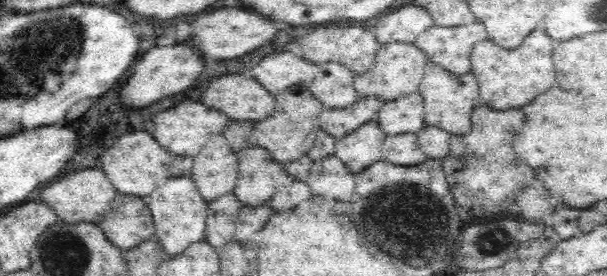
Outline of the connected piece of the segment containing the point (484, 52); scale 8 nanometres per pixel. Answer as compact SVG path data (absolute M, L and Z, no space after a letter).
M535 30L525 38L525 42L515 50L505 50L495 46L493 42L479 42L471 50L471 73L479 78L478 103L487 105L495 110L521 108L521 104L531 102L545 90L549 90L555 82L555 68L553 68L553 44L545 32Z

